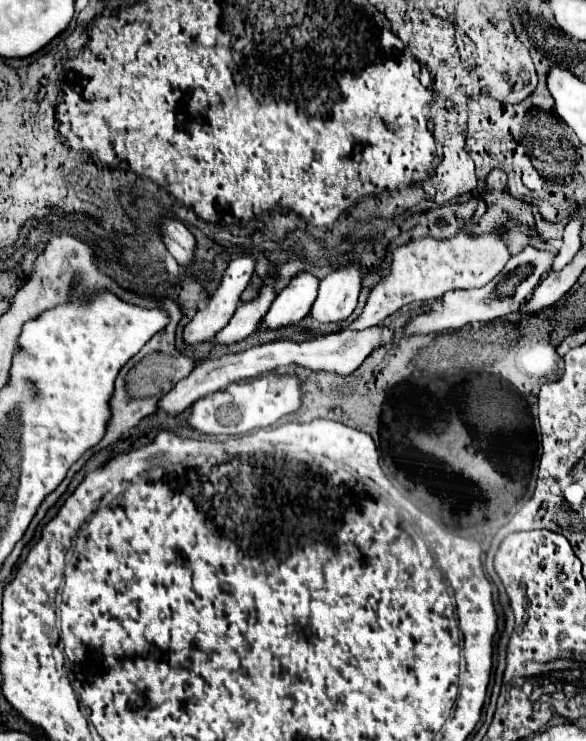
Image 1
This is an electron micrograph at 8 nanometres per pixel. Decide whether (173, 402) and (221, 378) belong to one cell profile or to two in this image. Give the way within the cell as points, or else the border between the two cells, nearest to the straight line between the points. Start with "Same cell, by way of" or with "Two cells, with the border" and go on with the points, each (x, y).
Same cell, by way of (197, 388)

